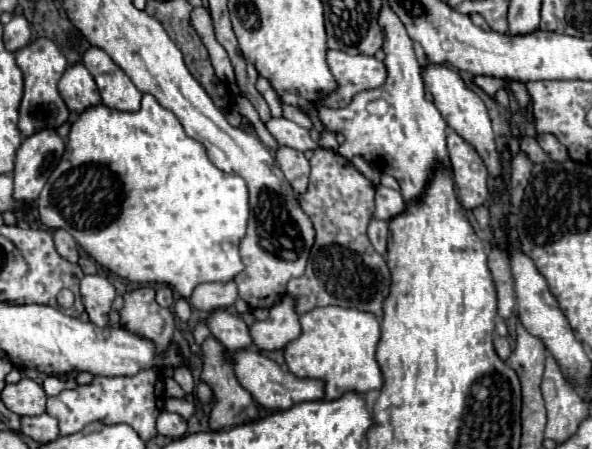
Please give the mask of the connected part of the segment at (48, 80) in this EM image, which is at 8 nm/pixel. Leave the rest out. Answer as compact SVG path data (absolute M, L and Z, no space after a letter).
M40 37L26 45L24 49L16 51L16 63L24 73L24 95L20 103L20 121L18 121L22 139L32 137L42 129L58 129L60 125L64 125L70 117L70 111L58 93L58 81L64 75L68 61L60 53L60 49L50 39Z

